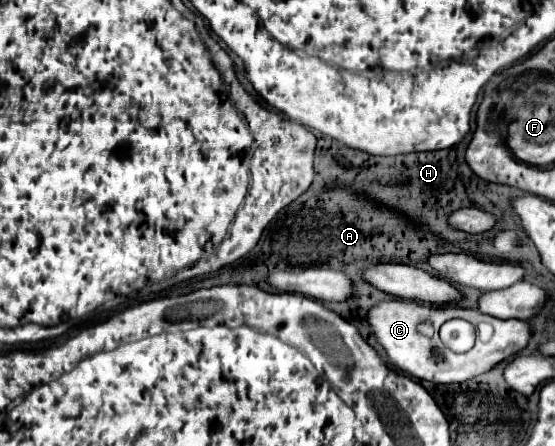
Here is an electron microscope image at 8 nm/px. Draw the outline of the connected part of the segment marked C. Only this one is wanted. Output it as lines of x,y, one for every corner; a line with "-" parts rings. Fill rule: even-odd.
383,301
379,305
375,305
369,315
369,325
377,337
377,341
385,347
389,361
399,367
401,371
417,377
417,379
425,379
425,381
433,381
433,383
463,383
469,381
489,369
493,369
497,363
509,359
511,355
519,353
521,349
527,347
529,337
531,337
531,327
527,321
521,319
495,319
491,315
483,315
481,311
475,309
463,309
463,307
431,307
431,305
423,305
417,301
-
447,319
465,319
471,325
479,325
481,321
491,323
495,327
495,333
491,337
491,341
483,343
477,341
473,345
473,349
469,349
467,353
453,353
449,351
441,339
439,339
439,327
447,321
-
423,327
435,327
435,333
423,331

